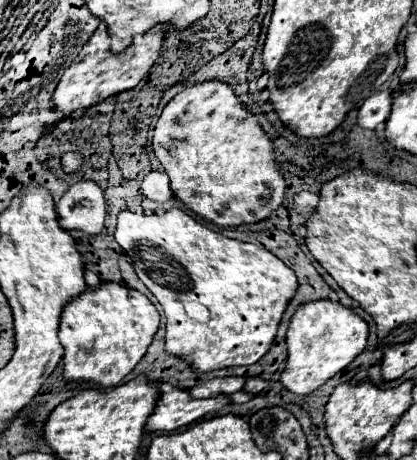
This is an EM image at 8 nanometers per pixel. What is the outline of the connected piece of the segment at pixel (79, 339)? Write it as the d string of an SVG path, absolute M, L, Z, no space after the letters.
M100 282L96 288L74 296L60 318L60 342L64 346L64 378L76 382L94 380L102 386L118 386L146 354L160 324L156 306L124 282Z

